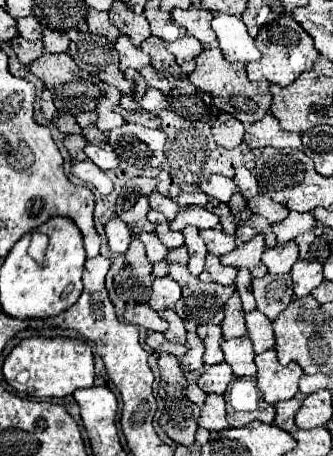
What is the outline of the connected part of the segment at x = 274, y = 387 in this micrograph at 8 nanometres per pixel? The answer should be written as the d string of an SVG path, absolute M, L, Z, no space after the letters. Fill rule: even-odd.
M269 349L255 357L255 365L257 365L257 375L255 375L257 387L269 405L275 405L279 401L285 401L297 395L299 391L297 381L303 375L297 363L289 363L283 367L277 361L277 353Z

